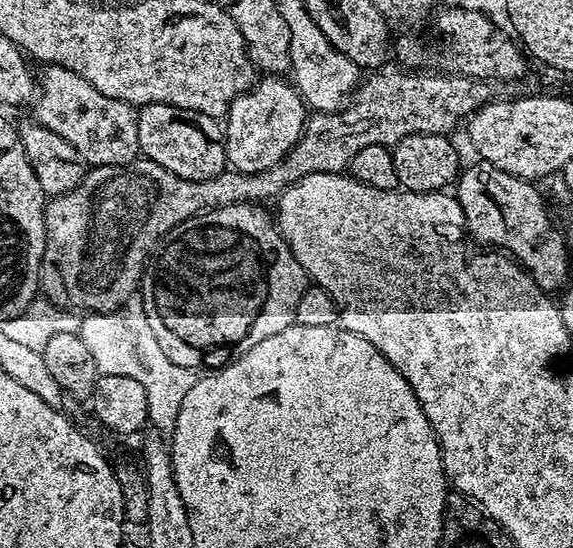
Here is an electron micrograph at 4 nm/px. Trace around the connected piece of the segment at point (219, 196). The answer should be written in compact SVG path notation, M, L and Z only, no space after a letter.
M385 71L374 72L358 84L355 90L357 101L350 100L336 113L314 112L306 120L305 129L293 150L285 156L284 161L275 163L275 167L267 171L239 173L229 167L225 172L206 181L192 181L183 179L148 159L138 159L129 165L92 166L76 187L58 192L45 202L45 250L41 256L39 278L39 289L44 300L52 301L54 305L60 305L67 310L110 313L138 292L139 282L151 254L161 238L179 223L198 217L200 213L210 213L223 207L266 203L269 200L272 202L287 187L299 183L299 179L307 179L307 175L345 173L352 166L355 155L363 151L363 147L392 147L407 139L407 135L416 133L452 134L452 129L460 121L461 124L468 122L473 114L478 113L490 101L512 99L519 93L518 86L507 81L477 81L474 77L455 77L440 71L381 72Z

